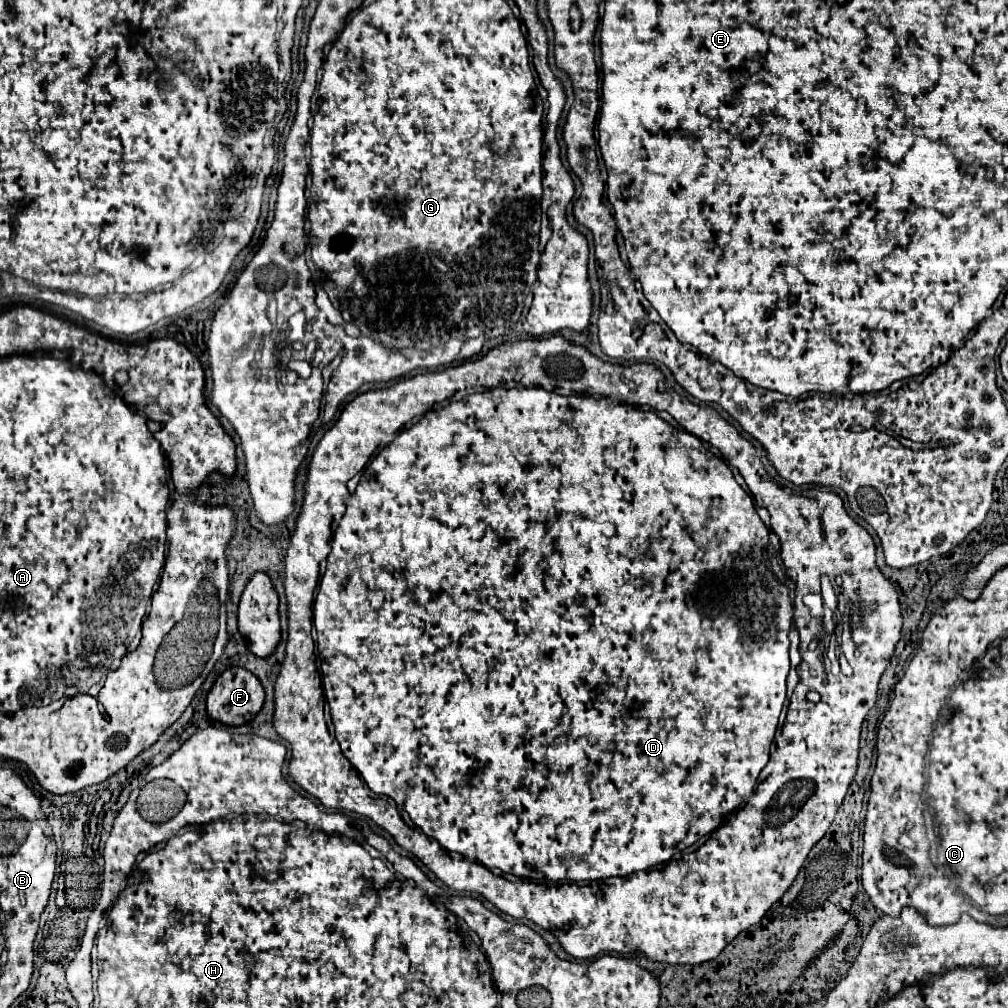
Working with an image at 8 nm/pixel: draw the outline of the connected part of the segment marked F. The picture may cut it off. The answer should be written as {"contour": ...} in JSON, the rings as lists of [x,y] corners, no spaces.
{"contour":[[[244,668],[224,670],[206,702],[208,716],[226,726],[242,726],[250,722],[264,704],[264,688],[260,680]]]}

